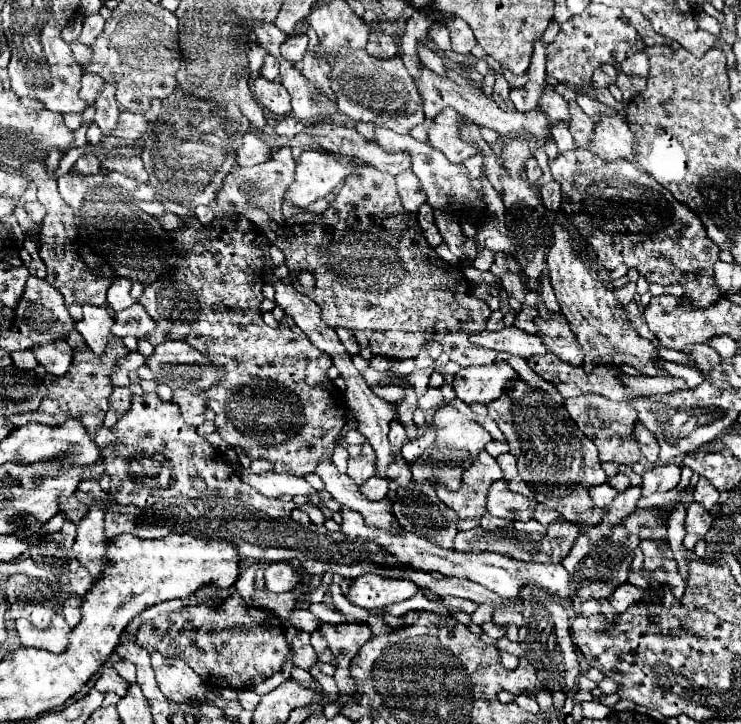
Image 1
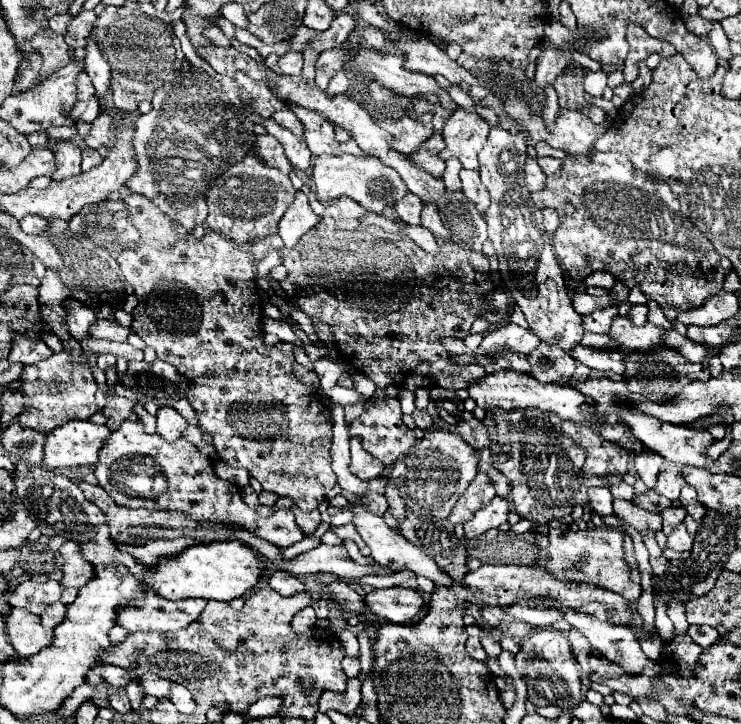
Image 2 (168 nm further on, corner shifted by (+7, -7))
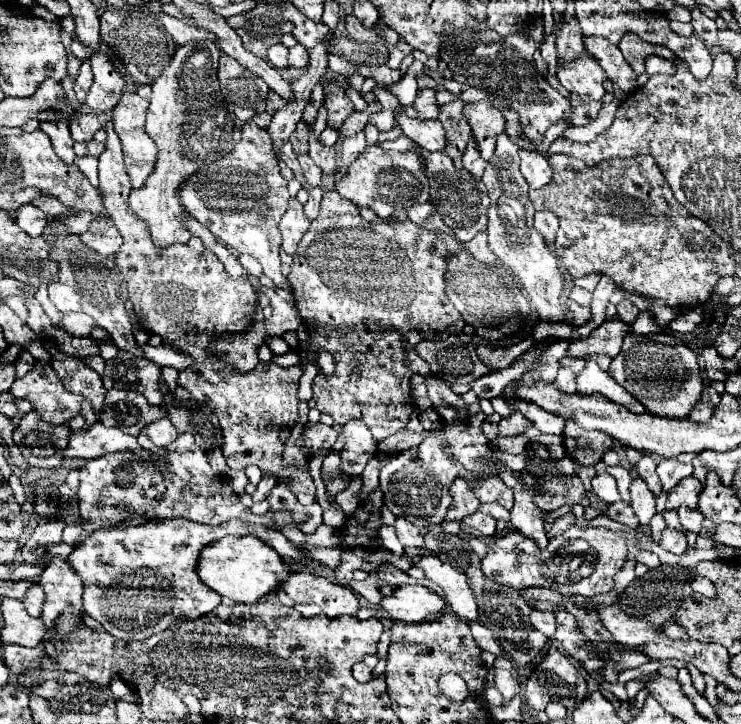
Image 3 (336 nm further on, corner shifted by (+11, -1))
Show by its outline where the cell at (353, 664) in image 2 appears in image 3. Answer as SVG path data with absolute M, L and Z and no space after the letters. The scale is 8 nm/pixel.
M363 661L352 667L352 674L357 681L366 683L372 678L372 670Z

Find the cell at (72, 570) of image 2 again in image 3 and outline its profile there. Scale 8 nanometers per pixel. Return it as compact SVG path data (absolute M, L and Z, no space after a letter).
M54 557L50 565L40 575L40 587L46 593L46 603L42 611L42 621L48 629L54 627L56 617L64 611L66 605L72 605L76 615L82 613L82 583L70 563L60 557Z

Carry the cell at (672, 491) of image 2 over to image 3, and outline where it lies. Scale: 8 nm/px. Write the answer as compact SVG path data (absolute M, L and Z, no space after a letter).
M660 459L660 463L658 463L658 477L662 481L664 493L668 493L684 477L692 475L692 471L694 471L692 465L680 463L678 459Z

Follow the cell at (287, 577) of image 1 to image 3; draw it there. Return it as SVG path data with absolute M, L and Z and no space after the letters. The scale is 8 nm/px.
M294 571L292 575L288 575L286 583L282 583L280 589L286 591L296 603L322 605L326 617L356 615L356 611L360 609L360 603L350 587L314 577L306 571Z

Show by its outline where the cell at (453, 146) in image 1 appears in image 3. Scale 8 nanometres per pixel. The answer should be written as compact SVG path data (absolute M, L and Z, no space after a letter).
M488 101L480 103L468 103L462 109L470 129L472 137L476 139L476 147L482 159L490 159L494 155L494 145L496 145L496 135L504 131L504 117L498 111L496 105Z

